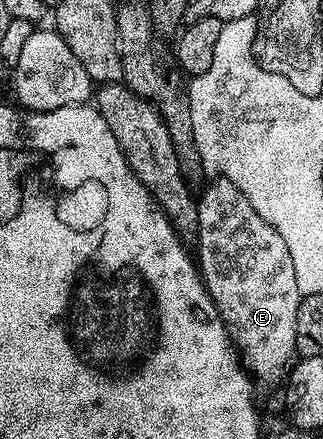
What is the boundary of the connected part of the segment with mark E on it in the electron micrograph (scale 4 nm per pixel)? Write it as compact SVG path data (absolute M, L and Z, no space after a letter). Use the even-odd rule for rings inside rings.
M215 180L212 182L215 183L207 187L203 192L203 196L199 196L197 200L199 204L199 233L197 235L197 243L199 242L199 254L197 250L199 272L203 276L203 283L207 285L207 291L221 316L221 320L227 326L227 332L231 335L231 341L235 349L238 350L241 355L241 362L247 373L251 375L256 383L262 384L262 382L264 382L267 386L275 386L282 378L284 381L284 379L288 377L289 367L296 357L297 308L299 307L301 296L297 292L297 272L293 272L293 256L289 256L289 247L285 244L285 240L281 240L277 228L273 228L268 222L261 220L257 208L253 208L253 204L249 204L245 192L241 192L241 188L237 188L237 184L226 180Z

